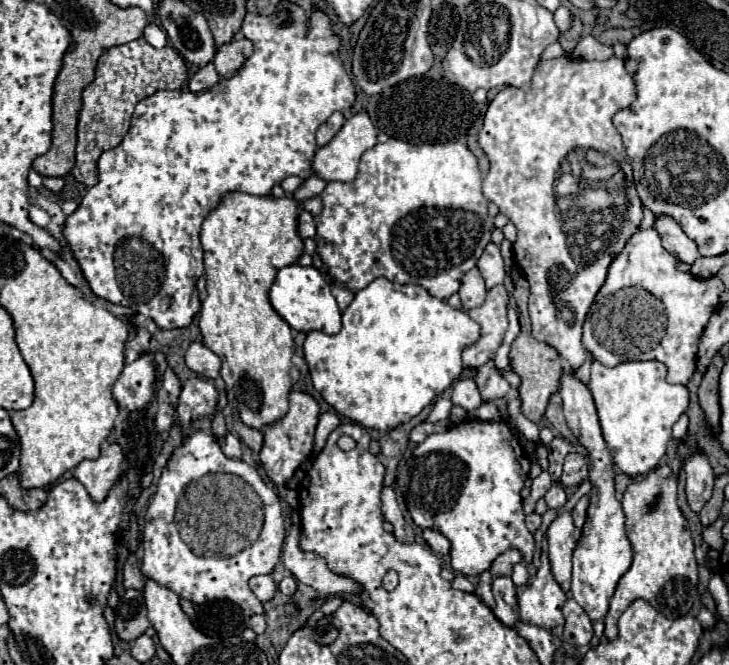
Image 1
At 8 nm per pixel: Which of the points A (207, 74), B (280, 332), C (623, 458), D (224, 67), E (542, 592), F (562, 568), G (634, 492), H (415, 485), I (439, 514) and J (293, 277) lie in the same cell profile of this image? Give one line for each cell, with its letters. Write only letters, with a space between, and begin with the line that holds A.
A
B
C
D
E
F
G
H I
J

